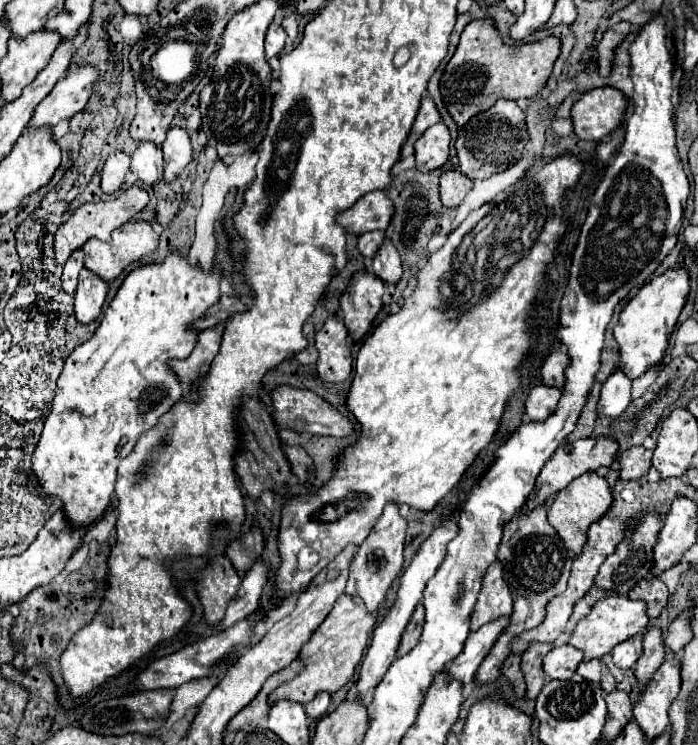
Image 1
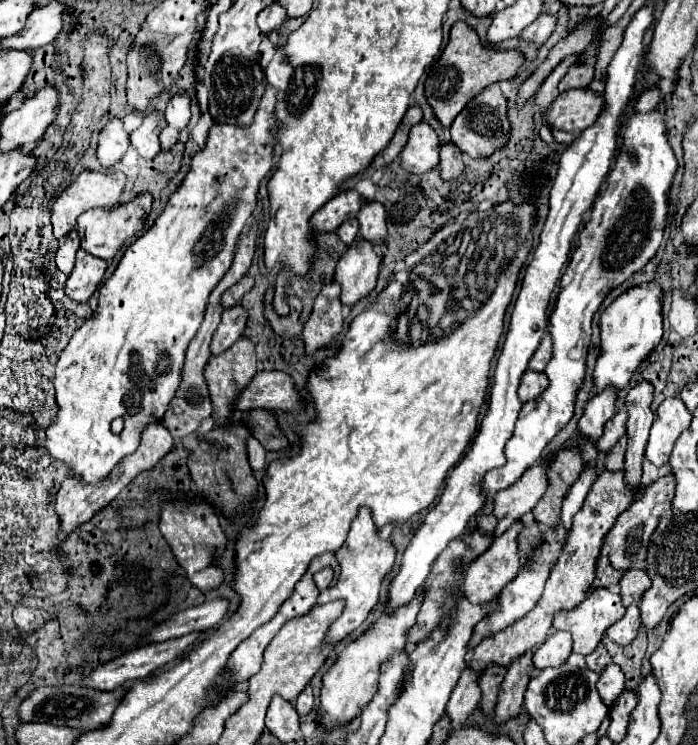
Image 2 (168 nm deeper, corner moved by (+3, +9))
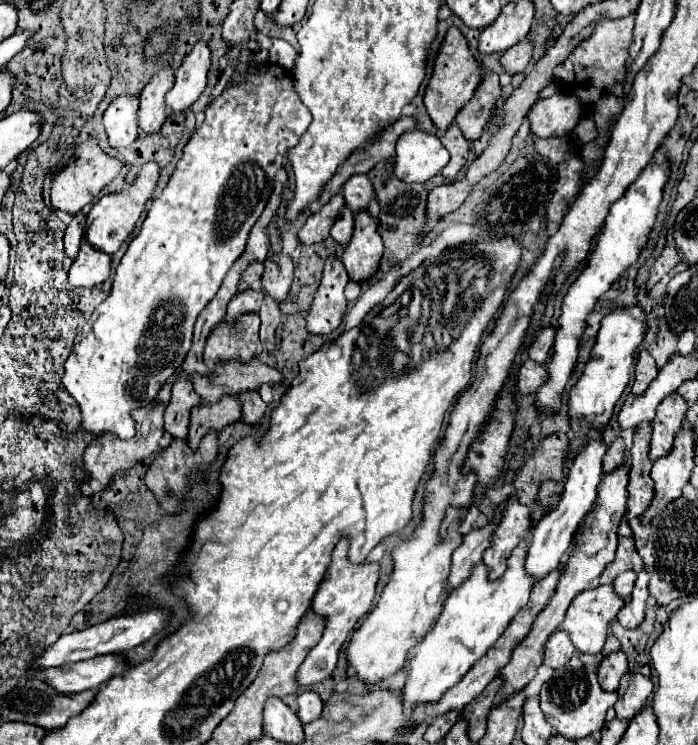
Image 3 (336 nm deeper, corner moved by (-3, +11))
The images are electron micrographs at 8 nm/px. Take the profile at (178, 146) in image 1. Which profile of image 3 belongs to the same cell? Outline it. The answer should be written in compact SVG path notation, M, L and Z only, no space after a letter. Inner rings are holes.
M198 42L186 56L176 72L176 82L166 94L166 106L170 114L182 114L200 98L206 88L206 72L210 68L210 50L204 42Z

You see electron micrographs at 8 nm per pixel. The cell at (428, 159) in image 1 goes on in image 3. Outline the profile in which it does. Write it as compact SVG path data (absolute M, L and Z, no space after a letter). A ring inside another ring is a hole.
M412 130L396 144L394 174L404 182L424 182L436 176L450 160L448 150L436 134Z

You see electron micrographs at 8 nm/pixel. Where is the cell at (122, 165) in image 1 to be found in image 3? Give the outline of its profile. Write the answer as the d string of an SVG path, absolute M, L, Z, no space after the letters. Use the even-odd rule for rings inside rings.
M118 96L104 112L104 128L112 148L120 150L130 146L138 138L138 98Z

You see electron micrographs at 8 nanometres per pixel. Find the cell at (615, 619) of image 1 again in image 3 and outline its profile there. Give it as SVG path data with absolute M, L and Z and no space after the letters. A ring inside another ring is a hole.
M596 586L596 588L588 588L584 592L580 592L568 612L564 622L558 626L560 630L566 630L570 634L572 644L584 652L584 654L598 654L606 642L606 634L608 634L608 626L612 624L612 620L616 618L616 614L620 612L620 608L624 608L624 600L620 600L620 596L616 596L612 586Z

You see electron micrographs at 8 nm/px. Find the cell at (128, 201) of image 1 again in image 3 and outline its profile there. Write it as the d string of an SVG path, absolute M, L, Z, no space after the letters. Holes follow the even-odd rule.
M94 140L76 146L74 156L68 162L68 166L54 176L52 190L50 190L52 206L56 210L62 210L62 212L74 216L84 206L88 206L94 198L98 198L98 194L120 174L120 168L122 168L122 162L112 158L112 156L108 156L108 154L104 154Z

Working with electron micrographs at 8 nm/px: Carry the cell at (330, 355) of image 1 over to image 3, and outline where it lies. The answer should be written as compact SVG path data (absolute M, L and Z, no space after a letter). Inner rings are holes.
M328 258L324 266L324 276L320 288L314 296L312 308L308 312L308 332L310 334L330 334L334 332L346 314L344 288L348 284L346 268L340 260Z

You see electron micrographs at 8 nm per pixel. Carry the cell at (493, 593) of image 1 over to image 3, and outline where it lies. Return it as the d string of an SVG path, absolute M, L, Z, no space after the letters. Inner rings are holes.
M512 498L504 510L502 522L494 532L494 540L490 548L484 552L484 564L488 568L490 580L500 578L504 574L508 556L526 538L530 526L532 526L530 508L522 506L518 500Z

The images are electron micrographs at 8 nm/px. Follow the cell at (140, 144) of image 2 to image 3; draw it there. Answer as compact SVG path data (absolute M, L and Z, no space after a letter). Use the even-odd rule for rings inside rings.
M164 68L152 76L152 80L144 86L140 94L140 110L138 110L138 126L144 134L156 134L166 120L166 104L164 96L174 84L174 74Z

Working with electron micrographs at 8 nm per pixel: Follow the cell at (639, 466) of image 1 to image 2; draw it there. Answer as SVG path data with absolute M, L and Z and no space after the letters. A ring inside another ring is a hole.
M626 436L620 438L614 448L608 452L606 456L606 470L610 472L616 472L616 470L622 470L624 468L624 452L626 452Z

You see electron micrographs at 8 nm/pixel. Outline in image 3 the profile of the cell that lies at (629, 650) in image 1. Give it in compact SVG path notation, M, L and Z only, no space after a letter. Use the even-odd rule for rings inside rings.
M640 572L634 592L632 592L632 600L618 612L618 622L624 628L638 628L644 620L644 612L646 612L646 600L648 600L648 574Z

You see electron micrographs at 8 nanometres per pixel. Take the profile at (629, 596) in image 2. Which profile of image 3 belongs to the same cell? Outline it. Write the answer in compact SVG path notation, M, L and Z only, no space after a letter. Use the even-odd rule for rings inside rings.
M628 570L628 572L622 572L616 576L614 580L614 590L624 598L624 600L630 600L630 594L632 594L632 584L636 582L636 572L634 570Z

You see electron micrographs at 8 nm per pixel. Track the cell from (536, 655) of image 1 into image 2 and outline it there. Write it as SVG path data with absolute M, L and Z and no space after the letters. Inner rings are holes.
M528 650L526 654L522 654L522 658L518 658L516 662L512 662L508 666L508 674L500 686L500 694L498 694L496 708L494 708L496 724L502 724L520 714L522 702L524 702L524 692L530 682L532 670L534 670L532 650Z

